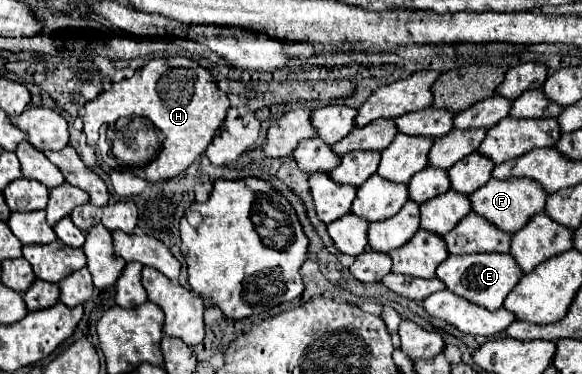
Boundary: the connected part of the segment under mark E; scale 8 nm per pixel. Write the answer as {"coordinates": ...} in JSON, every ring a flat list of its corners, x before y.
{"coordinates":[[487,253,487,255,449,255,435,271,437,279,445,283,445,287,459,295,461,299,467,299,479,307,485,307,489,311,495,311,503,305,507,293,519,283,521,269,517,267,515,259,509,253]]}

